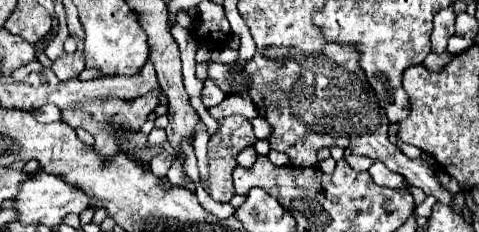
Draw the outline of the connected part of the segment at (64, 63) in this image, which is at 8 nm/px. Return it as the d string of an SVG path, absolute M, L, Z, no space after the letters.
M76 51L72 55L64 53L52 61L52 71L56 73L58 79L78 77L82 73L82 69L84 69L84 53L80 53L80 51Z

